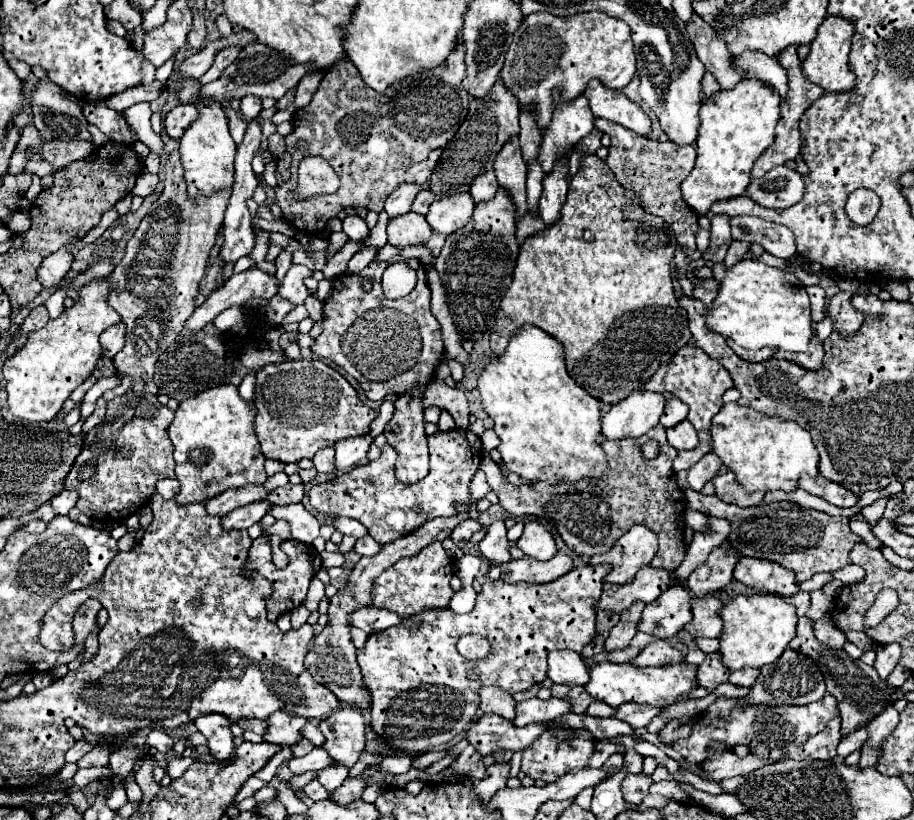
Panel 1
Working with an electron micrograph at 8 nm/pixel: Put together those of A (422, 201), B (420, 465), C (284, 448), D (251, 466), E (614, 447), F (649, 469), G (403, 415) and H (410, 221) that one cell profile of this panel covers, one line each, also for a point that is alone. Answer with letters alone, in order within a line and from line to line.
A
B G
C
D
E F
H

